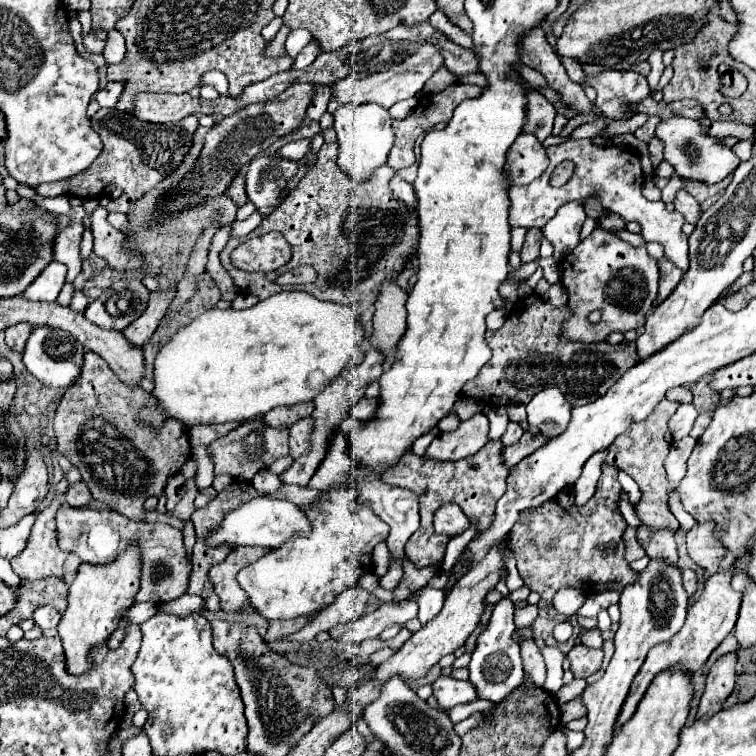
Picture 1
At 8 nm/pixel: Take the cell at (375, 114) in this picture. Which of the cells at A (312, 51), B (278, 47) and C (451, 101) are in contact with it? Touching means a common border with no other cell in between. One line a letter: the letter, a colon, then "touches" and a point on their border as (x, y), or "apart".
A: apart
B: apart
C: touches (394, 140)

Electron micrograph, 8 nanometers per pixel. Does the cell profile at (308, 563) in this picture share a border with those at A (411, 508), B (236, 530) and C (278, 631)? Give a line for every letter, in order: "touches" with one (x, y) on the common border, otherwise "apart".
A: touches (371, 509)
B: touches (296, 532)
C: touches (291, 619)

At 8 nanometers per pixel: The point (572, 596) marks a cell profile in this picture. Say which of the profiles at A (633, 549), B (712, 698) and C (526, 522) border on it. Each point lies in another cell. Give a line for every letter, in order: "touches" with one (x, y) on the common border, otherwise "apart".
A: apart
B: apart
C: touches (570, 587)

